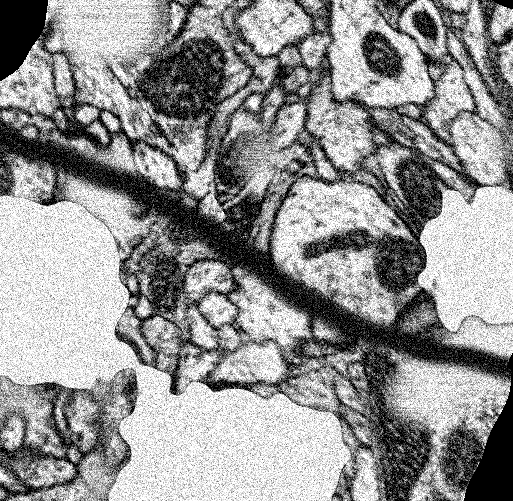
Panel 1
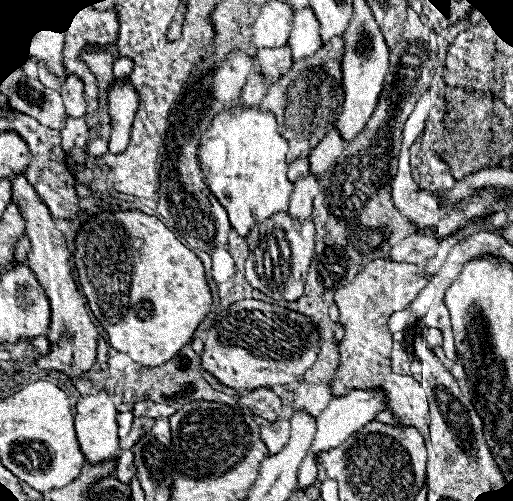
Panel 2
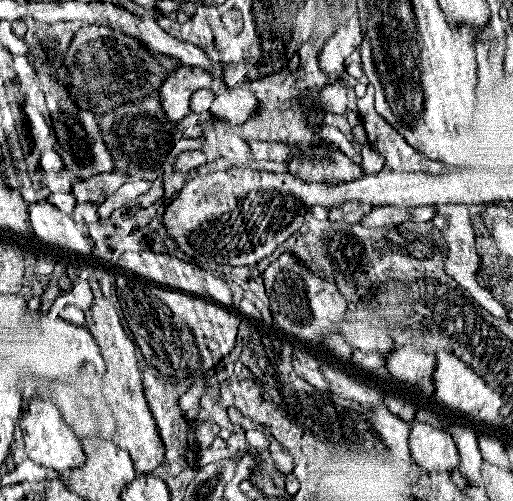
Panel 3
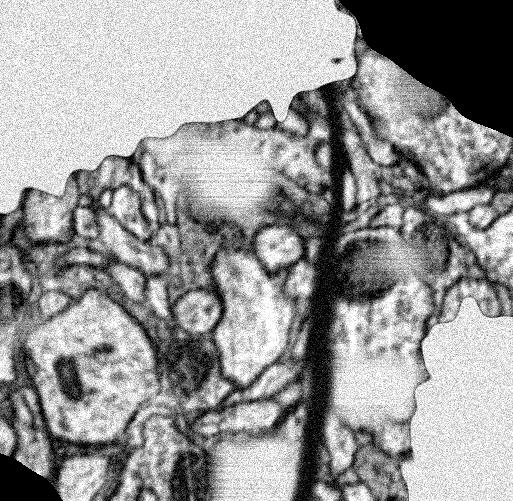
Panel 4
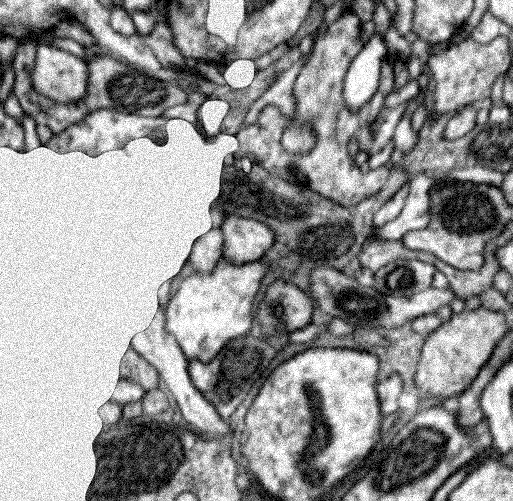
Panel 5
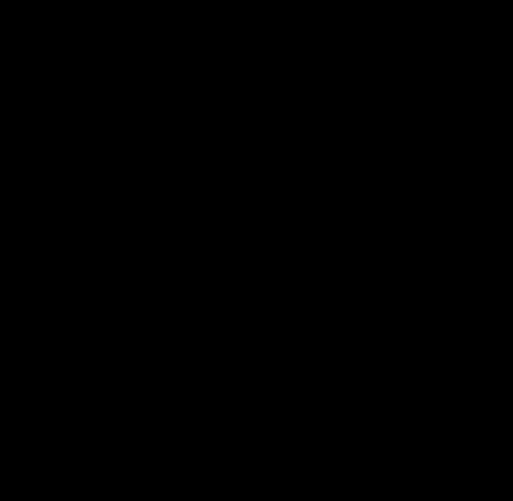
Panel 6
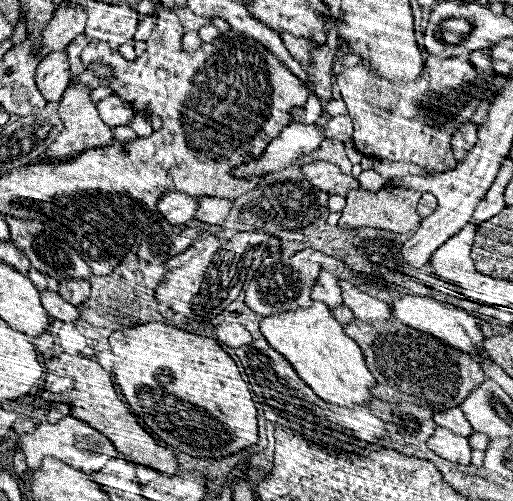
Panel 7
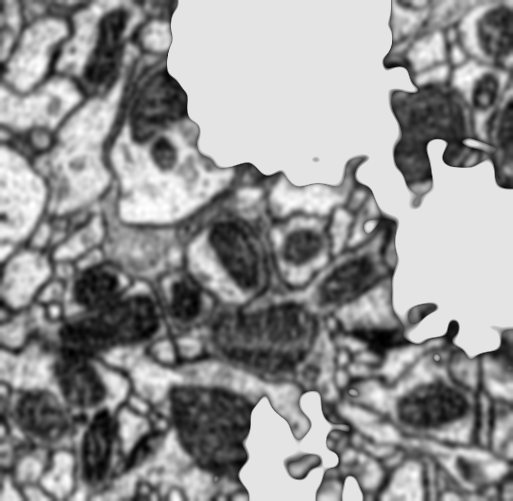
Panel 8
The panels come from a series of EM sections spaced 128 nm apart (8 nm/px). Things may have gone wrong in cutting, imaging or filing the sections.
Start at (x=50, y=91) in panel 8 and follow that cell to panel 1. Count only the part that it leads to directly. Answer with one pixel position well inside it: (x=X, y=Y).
(x=454, y=93)

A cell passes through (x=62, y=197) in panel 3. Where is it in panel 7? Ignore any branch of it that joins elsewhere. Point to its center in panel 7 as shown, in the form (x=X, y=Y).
(x=59, y=310)

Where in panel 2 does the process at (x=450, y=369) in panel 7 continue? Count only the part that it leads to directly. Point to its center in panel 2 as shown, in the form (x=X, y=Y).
(x=307, y=97)

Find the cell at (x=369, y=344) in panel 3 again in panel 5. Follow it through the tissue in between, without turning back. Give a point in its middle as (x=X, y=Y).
(x=209, y=248)

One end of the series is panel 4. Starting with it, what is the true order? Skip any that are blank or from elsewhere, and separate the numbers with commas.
4, 5, 1, 8, 7, 2, 3

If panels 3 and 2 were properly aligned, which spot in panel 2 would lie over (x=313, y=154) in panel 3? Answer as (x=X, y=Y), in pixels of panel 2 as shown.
(x=362, y=352)

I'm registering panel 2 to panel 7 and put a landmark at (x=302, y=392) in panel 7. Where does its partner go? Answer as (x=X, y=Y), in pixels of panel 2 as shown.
(x=204, y=190)

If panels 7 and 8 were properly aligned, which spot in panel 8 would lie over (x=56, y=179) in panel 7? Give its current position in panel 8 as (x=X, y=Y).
(x=76, y=366)

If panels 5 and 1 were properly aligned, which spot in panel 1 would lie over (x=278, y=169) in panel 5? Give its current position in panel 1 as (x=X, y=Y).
(x=143, y=227)

